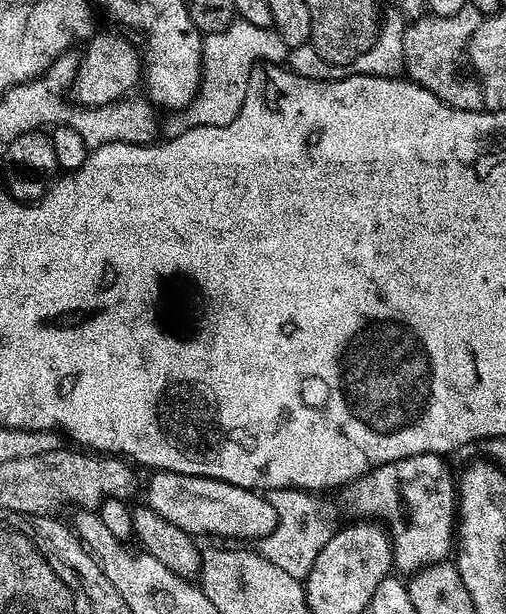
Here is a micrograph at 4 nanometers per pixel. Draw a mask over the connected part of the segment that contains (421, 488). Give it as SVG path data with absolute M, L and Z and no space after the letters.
M421 454L420 456L408 456L404 460L389 462L383 466L377 466L375 470L370 470L364 476L357 478L341 491L342 502L354 513L353 517L358 520L377 520L385 525L390 535L390 545L394 547L394 566L402 569L401 573L406 576L413 575L415 572L424 569L428 565L441 562L447 557L450 545L451 550L456 542L456 474L450 471L450 466L445 457L441 454Z

